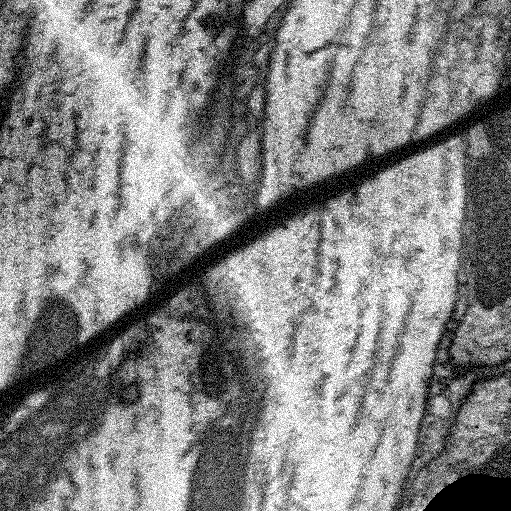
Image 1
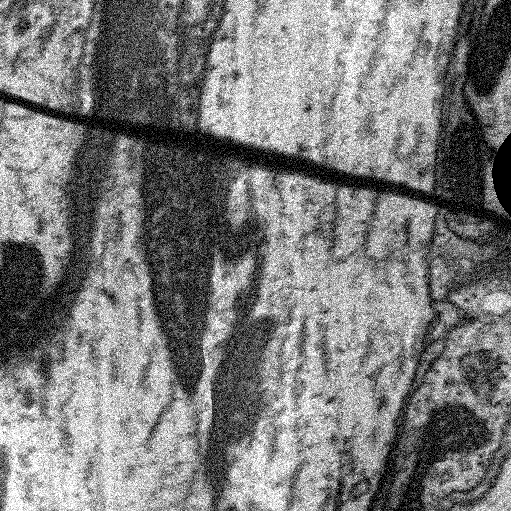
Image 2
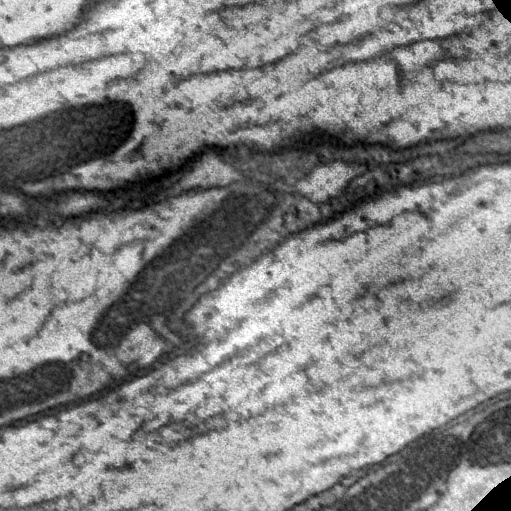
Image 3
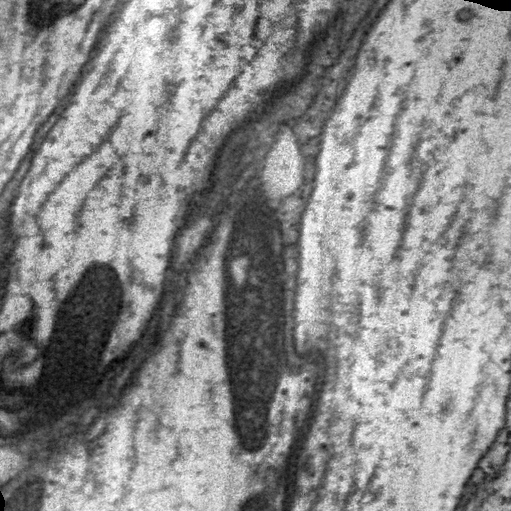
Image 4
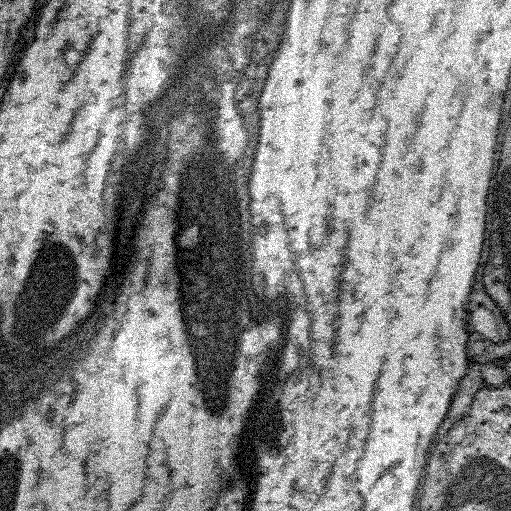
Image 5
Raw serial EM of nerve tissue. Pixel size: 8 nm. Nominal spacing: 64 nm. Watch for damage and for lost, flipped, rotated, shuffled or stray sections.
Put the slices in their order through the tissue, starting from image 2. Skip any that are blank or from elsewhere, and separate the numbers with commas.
2, 5, 4, 3, 1

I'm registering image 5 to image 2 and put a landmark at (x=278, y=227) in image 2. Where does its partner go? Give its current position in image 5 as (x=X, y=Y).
(x=309, y=278)

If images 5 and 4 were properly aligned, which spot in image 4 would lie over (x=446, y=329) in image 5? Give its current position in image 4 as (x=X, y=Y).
(x=485, y=376)

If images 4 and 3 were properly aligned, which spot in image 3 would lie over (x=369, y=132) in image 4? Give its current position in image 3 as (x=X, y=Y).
(x=412, y=221)

